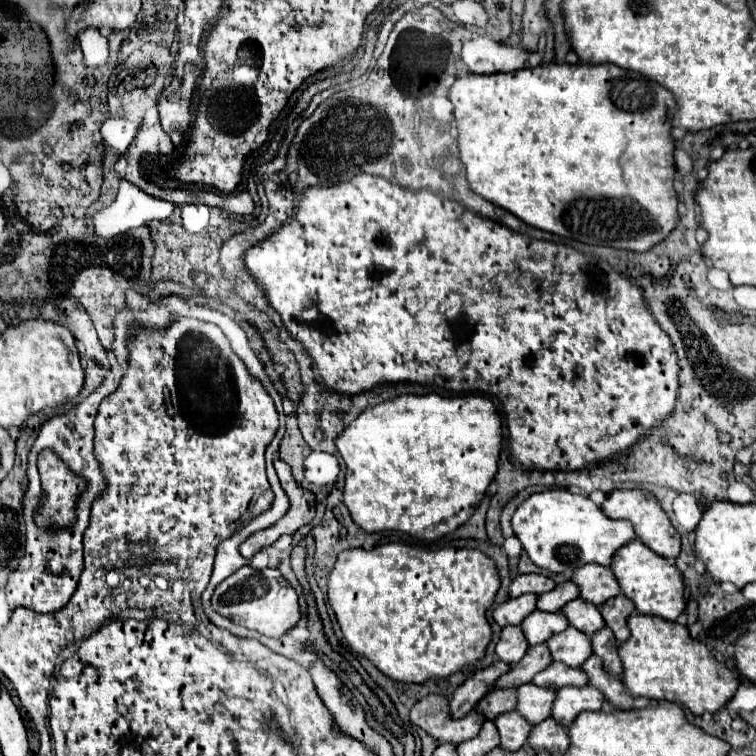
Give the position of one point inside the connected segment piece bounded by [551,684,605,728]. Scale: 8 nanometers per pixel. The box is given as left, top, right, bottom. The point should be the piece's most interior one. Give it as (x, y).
(570, 701)

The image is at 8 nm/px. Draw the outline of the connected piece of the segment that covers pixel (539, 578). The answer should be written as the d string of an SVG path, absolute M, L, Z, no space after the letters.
M521 574L511 584L511 596L523 596L523 594L545 594L549 588L555 588L555 582L543 574Z

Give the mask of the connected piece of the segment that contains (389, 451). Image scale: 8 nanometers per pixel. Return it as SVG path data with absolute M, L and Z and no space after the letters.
M437 392L425 396L405 394L365 410L349 428L345 428L343 436L335 440L337 450L347 464L345 504L351 518L367 532L401 530L419 540L439 540L455 532L473 516L493 482L501 440L501 416L495 404L481 394L455 398L445 398Z

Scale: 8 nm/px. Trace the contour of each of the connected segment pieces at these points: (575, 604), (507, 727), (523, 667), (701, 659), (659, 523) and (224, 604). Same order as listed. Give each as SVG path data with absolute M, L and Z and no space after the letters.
M581 598L571 600L565 608L563 614L567 616L569 624L575 626L577 630L585 632L587 636L593 636L597 630L601 630L605 626L605 620L601 616L601 610Z
M517 710L497 716L495 724L501 734L501 746L509 750L519 750L527 742L529 732L533 730L533 724L529 724L523 716L519 716Z
M545 642L531 646L527 654L497 680L495 688L517 688L521 684L529 684L537 672L549 666L549 662L553 662L553 658L549 656L549 646Z
M633 614L627 624L631 638L621 644L619 656L625 668L623 684L633 696L669 700L701 716L705 712L717 712L737 692L739 674L727 668L725 662L717 660L715 652L705 644L691 638L687 626L647 614Z
M633 488L633 490L613 490L607 500L603 502L601 510L609 516L609 518L617 518L617 520L631 520L635 526L635 534L637 538L647 544L653 552L657 552L659 556L665 558L677 558L681 552L681 536L679 532L673 528L673 524L669 522L667 514L663 512L659 500L651 494L645 492L641 488Z
M243 566L241 570L237 570L215 588L213 608L219 614L231 618L235 624L257 630L271 638L283 636L301 618L299 596L295 588L281 576L279 570L273 570L273 568L255 570L251 566Z

